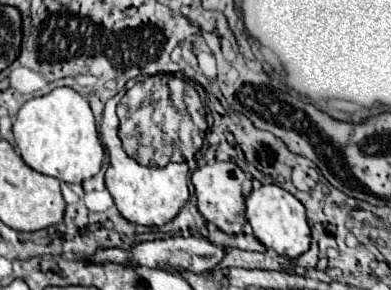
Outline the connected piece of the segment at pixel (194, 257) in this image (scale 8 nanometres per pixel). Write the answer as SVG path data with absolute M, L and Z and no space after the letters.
M171 237L167 241L143 241L137 243L129 249L119 249L119 247L109 247L109 249L97 249L93 255L81 257L85 263L95 263L95 265L105 265L105 263L117 263L123 267L169 267L175 271L193 271L193 273L205 273L213 269L223 255L223 247L213 245L205 237Z

